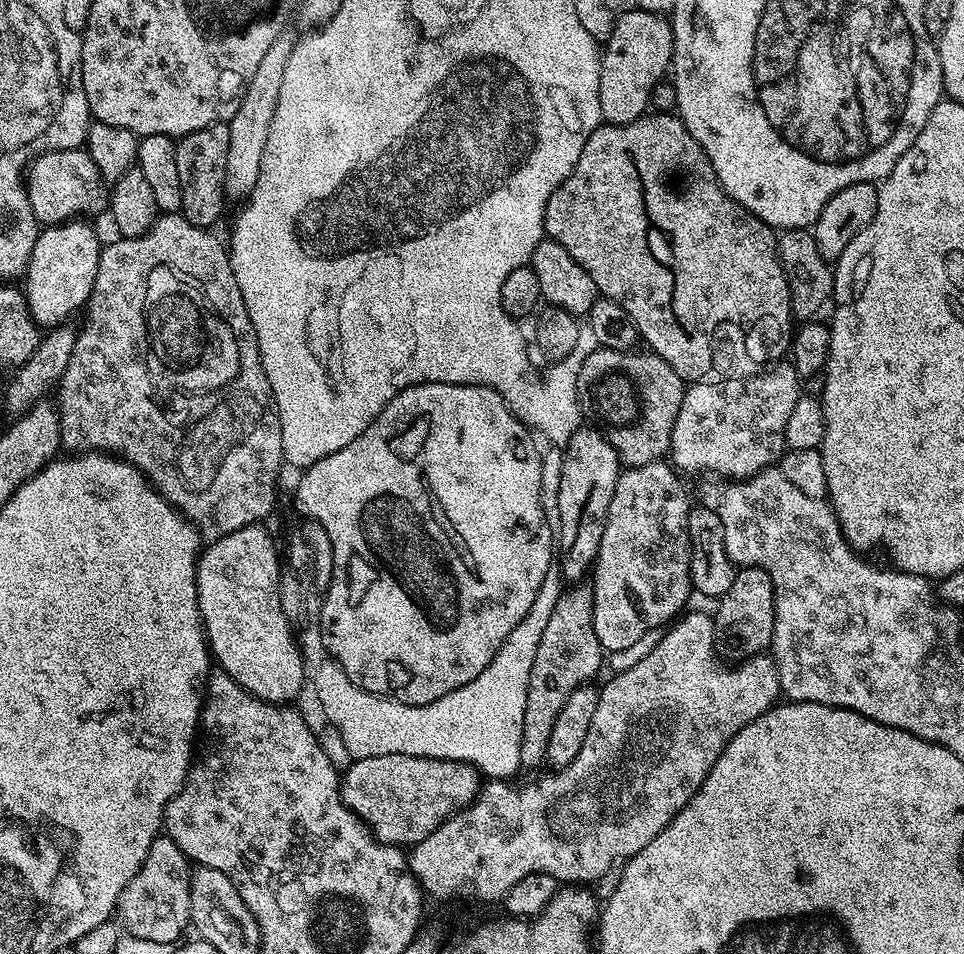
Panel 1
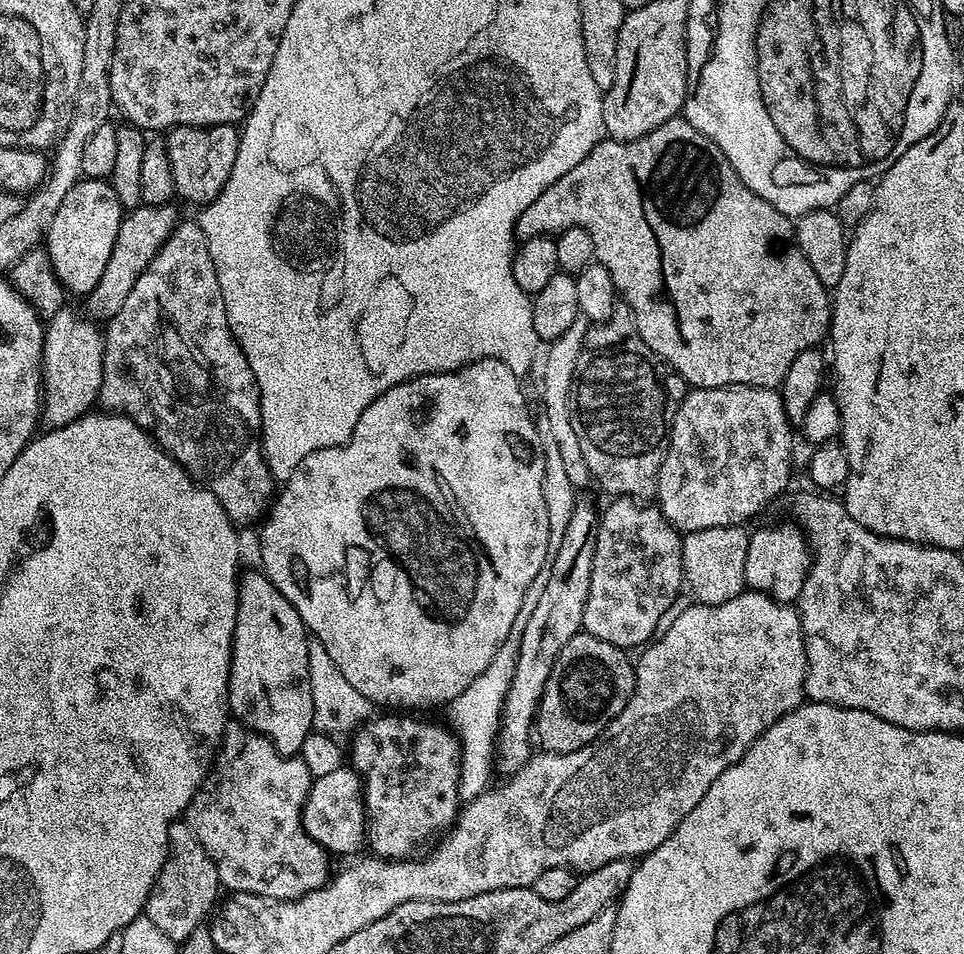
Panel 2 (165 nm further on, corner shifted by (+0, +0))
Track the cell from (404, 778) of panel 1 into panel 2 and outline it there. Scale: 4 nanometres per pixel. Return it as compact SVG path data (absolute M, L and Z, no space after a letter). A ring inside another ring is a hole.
M342 765L333 772L314 778L303 806L303 828L312 840L333 855L348 856L367 843L367 817L364 810L363 781L355 769Z

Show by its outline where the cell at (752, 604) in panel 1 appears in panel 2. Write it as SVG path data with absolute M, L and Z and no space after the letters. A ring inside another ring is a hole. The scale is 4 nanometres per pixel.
M795 523L768 524L749 535L744 583L751 591L766 594L779 604L792 604L802 594L811 565L808 538Z

